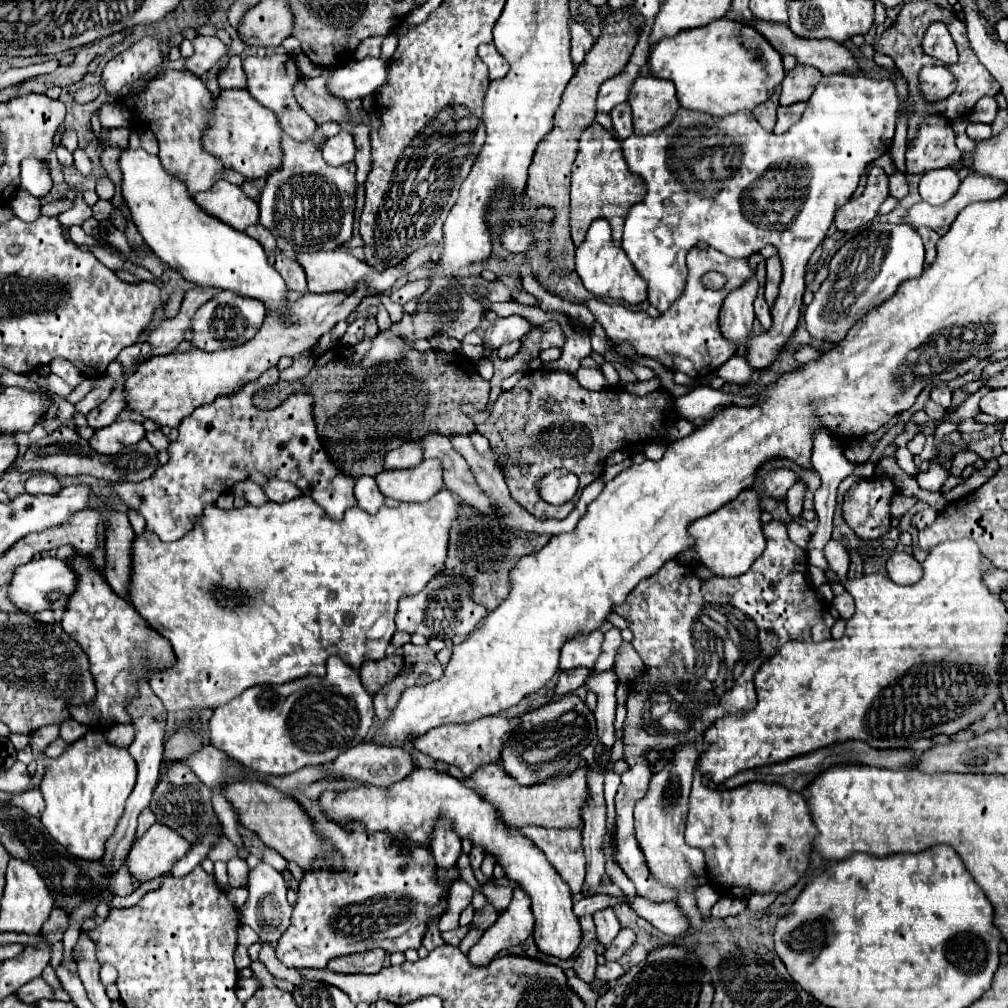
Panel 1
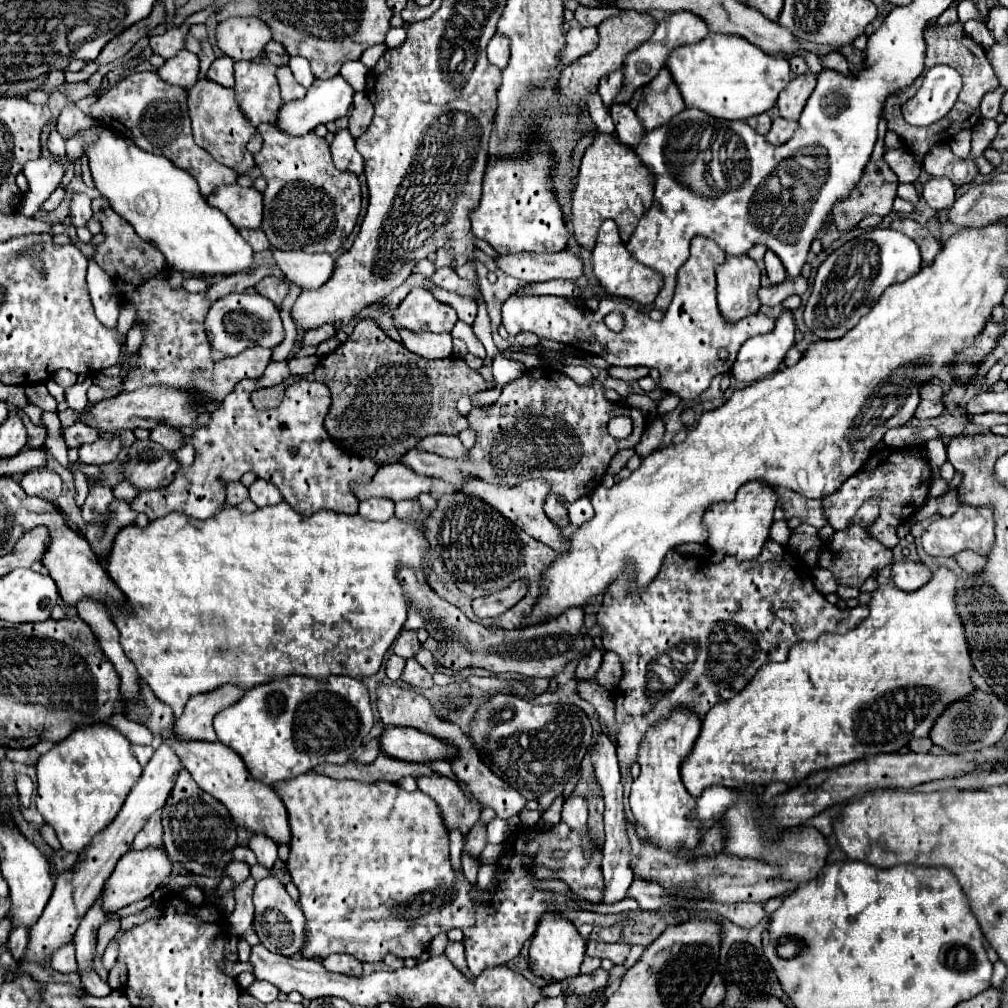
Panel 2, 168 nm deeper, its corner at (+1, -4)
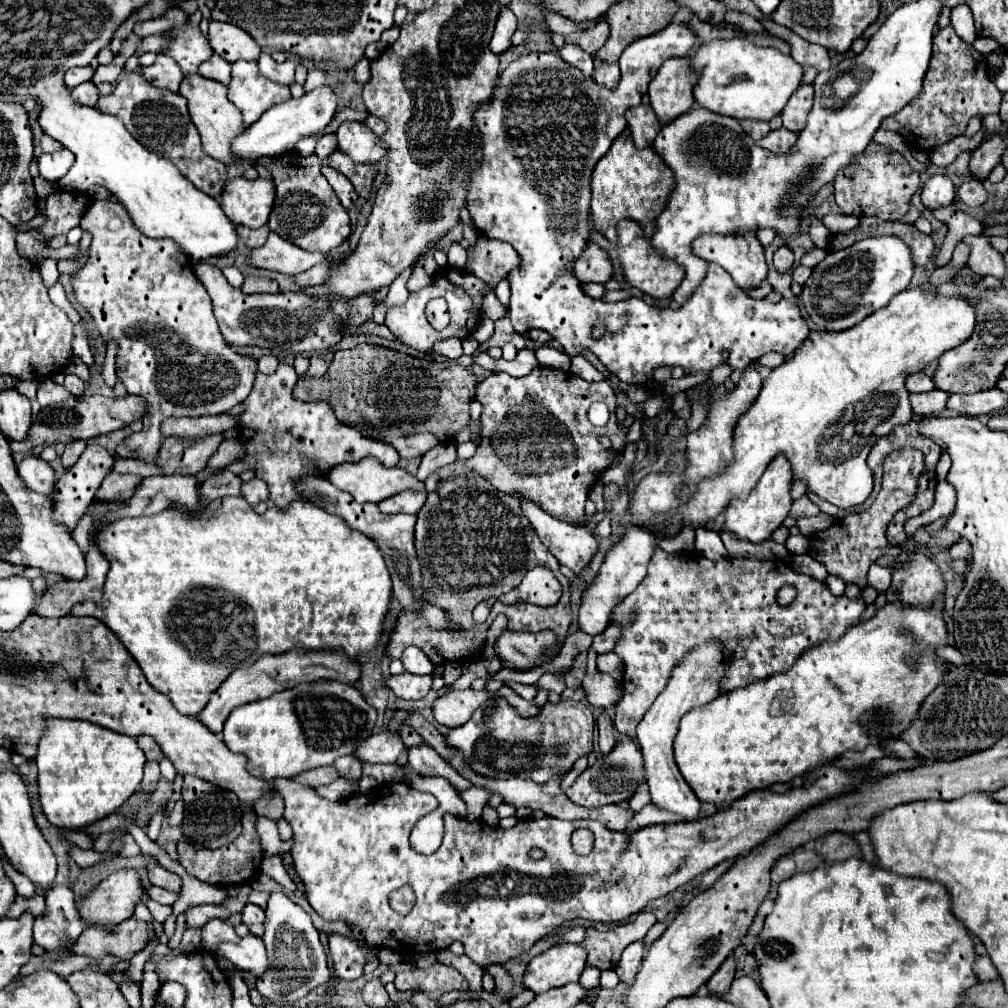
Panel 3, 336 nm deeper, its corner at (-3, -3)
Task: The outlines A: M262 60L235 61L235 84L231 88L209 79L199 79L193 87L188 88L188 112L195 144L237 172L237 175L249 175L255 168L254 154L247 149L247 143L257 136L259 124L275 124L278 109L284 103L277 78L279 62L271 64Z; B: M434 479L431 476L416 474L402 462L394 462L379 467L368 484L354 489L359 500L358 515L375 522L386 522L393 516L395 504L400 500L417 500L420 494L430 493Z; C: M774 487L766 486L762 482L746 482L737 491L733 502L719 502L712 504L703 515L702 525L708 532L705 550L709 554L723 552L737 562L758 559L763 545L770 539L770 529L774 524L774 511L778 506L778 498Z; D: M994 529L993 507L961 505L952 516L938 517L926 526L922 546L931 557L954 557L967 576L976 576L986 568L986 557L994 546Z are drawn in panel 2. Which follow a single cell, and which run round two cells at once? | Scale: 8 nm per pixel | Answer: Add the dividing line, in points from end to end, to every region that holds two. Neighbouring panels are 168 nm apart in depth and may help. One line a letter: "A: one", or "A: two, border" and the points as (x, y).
A: two, border (233, 87), (238, 107), (257, 127)
B: two, border (359, 501), (367, 497), (378, 496), (387, 497), (393, 503)
C: one
D: two, border (954, 557), (958, 552), (965, 549), (975, 551), (985, 557)

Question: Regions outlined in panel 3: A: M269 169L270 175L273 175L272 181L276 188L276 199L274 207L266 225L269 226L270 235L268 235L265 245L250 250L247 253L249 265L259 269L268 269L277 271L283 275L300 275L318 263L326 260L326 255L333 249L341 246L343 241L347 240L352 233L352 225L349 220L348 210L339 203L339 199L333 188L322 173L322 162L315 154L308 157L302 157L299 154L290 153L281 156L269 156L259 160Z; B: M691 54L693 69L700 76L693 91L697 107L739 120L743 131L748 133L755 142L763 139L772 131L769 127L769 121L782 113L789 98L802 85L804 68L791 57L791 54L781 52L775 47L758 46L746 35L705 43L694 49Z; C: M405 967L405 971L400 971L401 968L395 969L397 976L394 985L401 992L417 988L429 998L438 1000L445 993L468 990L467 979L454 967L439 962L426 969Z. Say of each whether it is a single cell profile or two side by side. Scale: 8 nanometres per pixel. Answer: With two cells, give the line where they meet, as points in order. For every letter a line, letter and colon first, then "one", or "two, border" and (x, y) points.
A: two, border (270, 232), (278, 234), (305, 250), (316, 250), (325, 256)
B: two, border (740, 121), (745, 118), (752, 118), (768, 122)
C: one

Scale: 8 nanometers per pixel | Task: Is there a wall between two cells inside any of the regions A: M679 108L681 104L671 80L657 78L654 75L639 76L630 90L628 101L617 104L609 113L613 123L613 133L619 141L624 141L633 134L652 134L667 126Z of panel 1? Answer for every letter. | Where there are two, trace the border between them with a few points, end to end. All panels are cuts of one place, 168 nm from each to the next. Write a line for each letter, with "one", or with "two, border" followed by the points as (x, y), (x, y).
A: two, border (627, 101), (632, 114), (633, 133)

